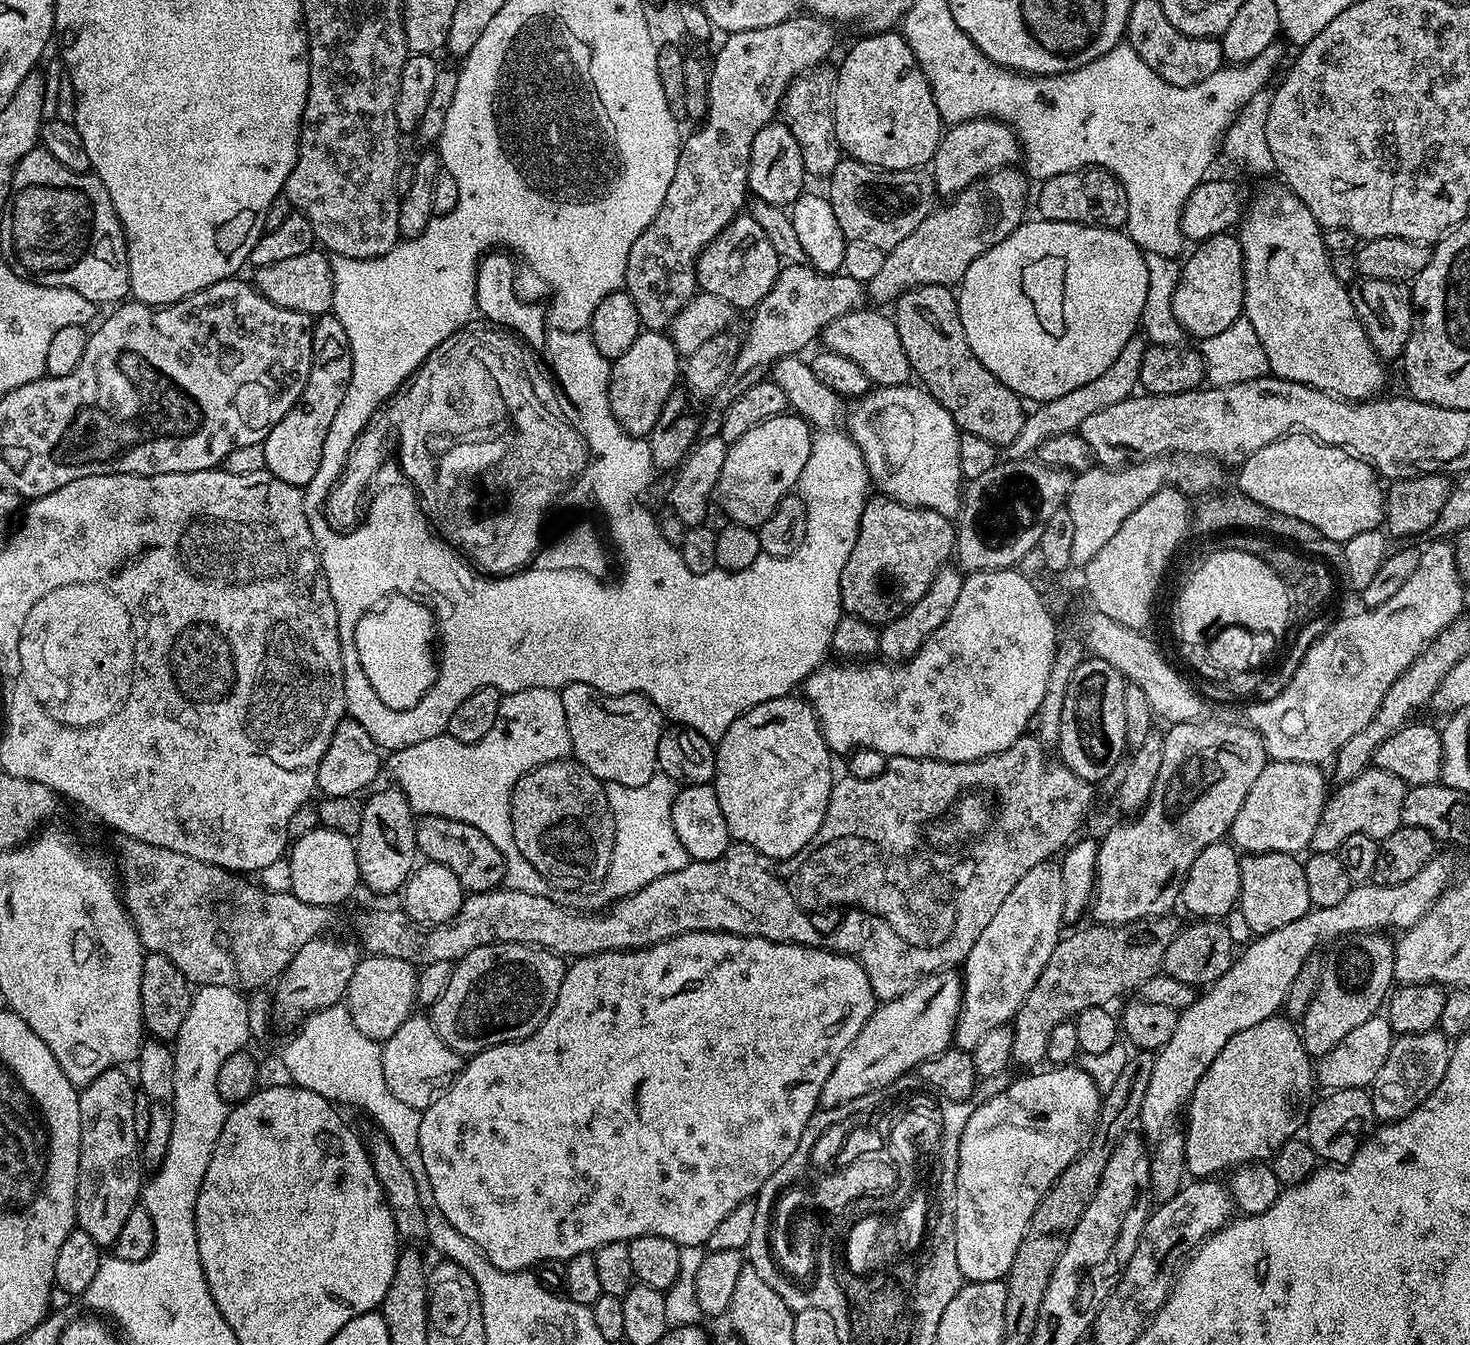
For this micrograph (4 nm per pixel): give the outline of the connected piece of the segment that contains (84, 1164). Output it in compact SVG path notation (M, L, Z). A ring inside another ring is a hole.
M123 1067L111 1068L94 1082L83 1085L80 1094L80 1153L76 1183L76 1223L101 1246L115 1245L130 1212L142 1196L142 1137L134 1130L137 1085Z

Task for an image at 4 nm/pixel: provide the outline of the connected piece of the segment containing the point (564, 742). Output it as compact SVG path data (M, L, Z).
M531 688L501 695L498 706L498 718L494 718L494 726L482 738L473 744L458 742L458 738L447 734L426 738L426 742L417 742L415 746L406 746L391 753L386 760L386 772L393 776L395 787L401 788L410 802L410 806L420 816L441 816L458 822L466 822L478 826L494 846L504 856L503 887L510 890L522 890L526 894L538 894L542 898L550 898L562 905L572 905L584 910L589 907L583 891L567 893L563 888L556 888L518 850L514 842L514 826L512 825L512 791L518 782L530 770L538 766L546 766L546 762L567 760L572 756L570 730L566 730L566 710L562 710L562 698L555 688Z

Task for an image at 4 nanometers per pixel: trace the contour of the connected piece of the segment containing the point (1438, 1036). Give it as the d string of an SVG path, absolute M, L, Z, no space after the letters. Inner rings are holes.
M1439 1030L1396 1036L1390 1054L1386 1054L1386 1062L1382 1062L1382 1070L1378 1070L1378 1078L1374 1078L1370 1085L1372 1109L1377 1121L1391 1122L1410 1115L1438 1086L1438 1082L1442 1082L1449 1055L1450 1040Z

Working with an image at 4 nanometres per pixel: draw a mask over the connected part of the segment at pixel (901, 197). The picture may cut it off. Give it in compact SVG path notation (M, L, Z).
M851 158L840 159L826 178L826 184L828 201L834 210L834 218L838 218L838 226L842 226L845 240L867 242L885 250L898 246L902 238L910 238L934 210L935 200L938 200L931 175L923 171L889 172Z

